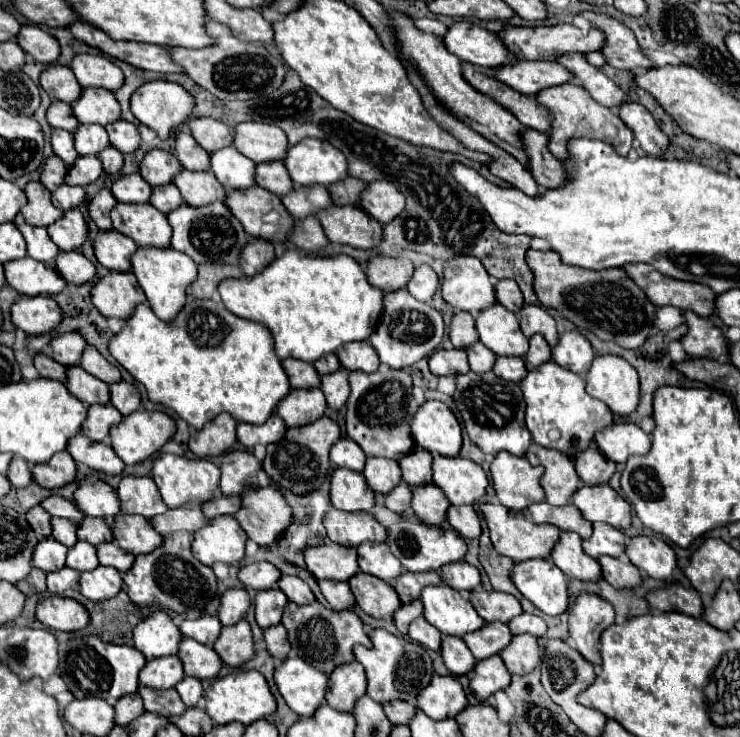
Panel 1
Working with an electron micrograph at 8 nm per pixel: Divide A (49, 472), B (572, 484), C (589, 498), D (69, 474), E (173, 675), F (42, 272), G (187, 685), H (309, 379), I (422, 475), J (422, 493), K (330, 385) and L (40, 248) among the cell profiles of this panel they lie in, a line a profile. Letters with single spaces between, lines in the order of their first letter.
A D
B
C
E
F
G
H
I
J
K
L

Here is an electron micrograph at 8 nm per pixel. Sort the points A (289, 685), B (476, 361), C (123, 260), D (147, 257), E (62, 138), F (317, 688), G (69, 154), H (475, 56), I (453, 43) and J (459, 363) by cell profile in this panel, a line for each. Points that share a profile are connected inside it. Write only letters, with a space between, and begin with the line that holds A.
A F
B
C
D
E G
H I
J

